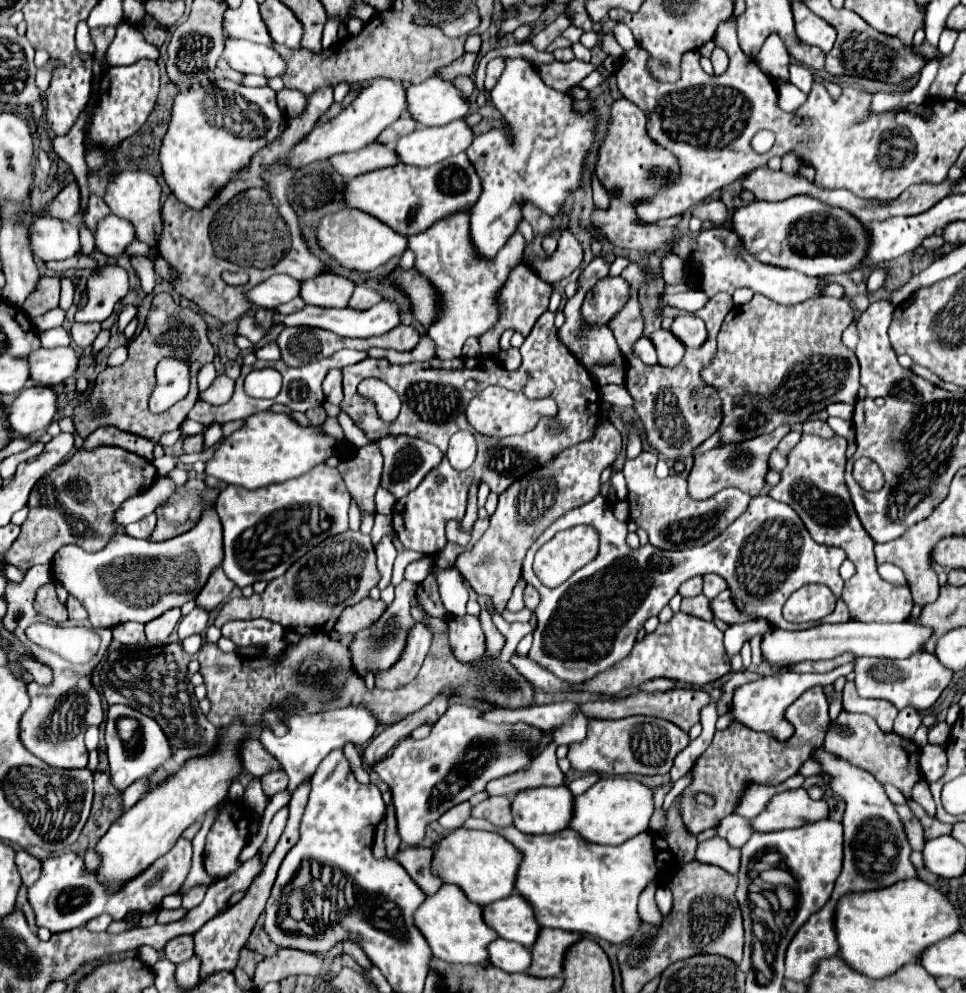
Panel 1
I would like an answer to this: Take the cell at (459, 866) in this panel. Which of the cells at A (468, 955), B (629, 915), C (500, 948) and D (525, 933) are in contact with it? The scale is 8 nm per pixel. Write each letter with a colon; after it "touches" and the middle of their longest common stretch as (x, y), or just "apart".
A: touches (465, 893)
B: touches (509, 841)
C: apart
D: touches (499, 899)

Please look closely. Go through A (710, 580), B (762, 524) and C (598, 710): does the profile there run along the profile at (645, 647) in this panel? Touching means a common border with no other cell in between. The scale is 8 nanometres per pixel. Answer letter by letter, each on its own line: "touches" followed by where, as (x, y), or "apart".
A: apart
B: touches (608, 669)
C: touches (618, 694)

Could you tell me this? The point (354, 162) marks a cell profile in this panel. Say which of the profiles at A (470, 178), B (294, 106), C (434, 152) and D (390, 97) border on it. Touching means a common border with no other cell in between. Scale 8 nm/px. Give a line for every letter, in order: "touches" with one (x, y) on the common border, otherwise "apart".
A: touches (377, 169)
B: apart
C: touches (397, 155)
D: touches (353, 150)

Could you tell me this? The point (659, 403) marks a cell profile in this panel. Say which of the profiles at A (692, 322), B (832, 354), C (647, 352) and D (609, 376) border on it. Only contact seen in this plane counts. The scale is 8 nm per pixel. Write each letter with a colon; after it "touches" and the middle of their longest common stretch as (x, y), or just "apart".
A: touches (706, 330)
B: touches (709, 365)
C: touches (639, 356)
D: touches (624, 372)

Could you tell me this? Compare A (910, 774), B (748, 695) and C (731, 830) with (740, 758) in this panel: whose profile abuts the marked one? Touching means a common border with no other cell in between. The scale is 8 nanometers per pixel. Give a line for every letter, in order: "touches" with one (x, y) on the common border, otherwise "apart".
A: touches (825, 734)
B: touches (784, 718)
C: touches (725, 817)

